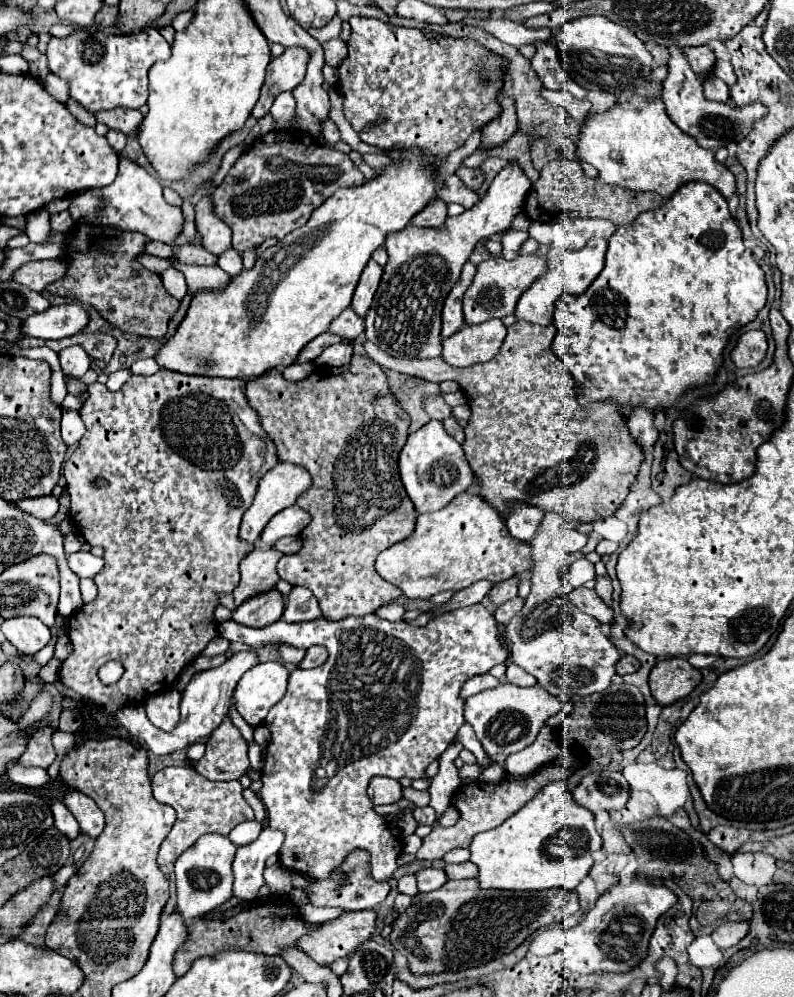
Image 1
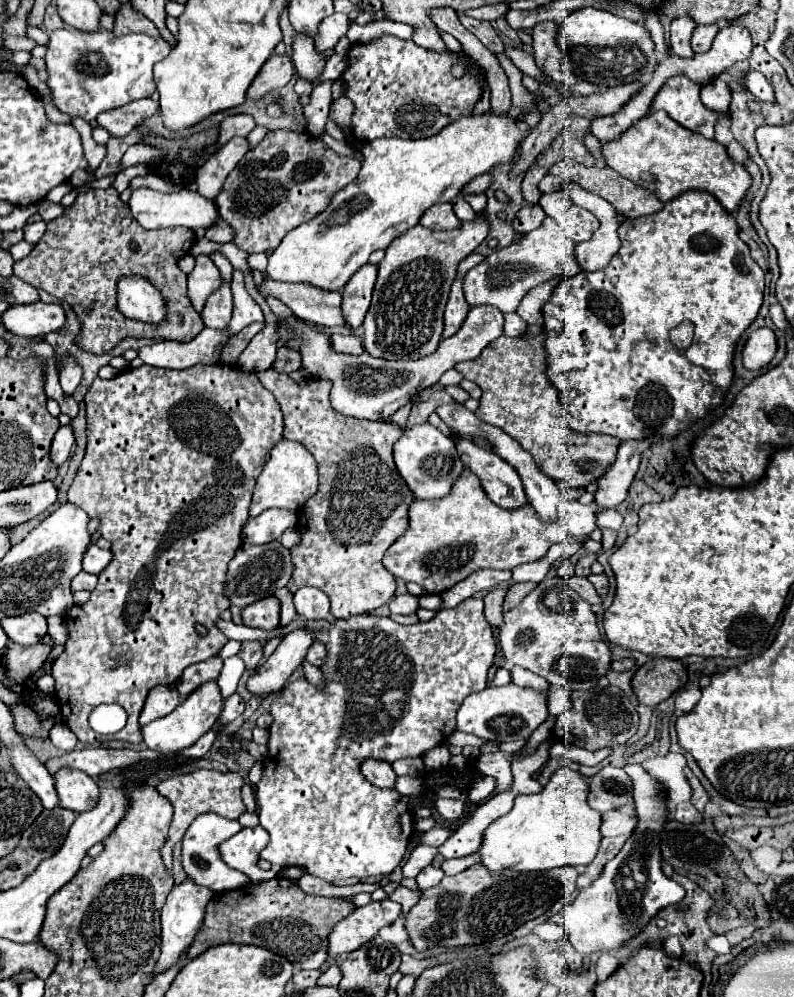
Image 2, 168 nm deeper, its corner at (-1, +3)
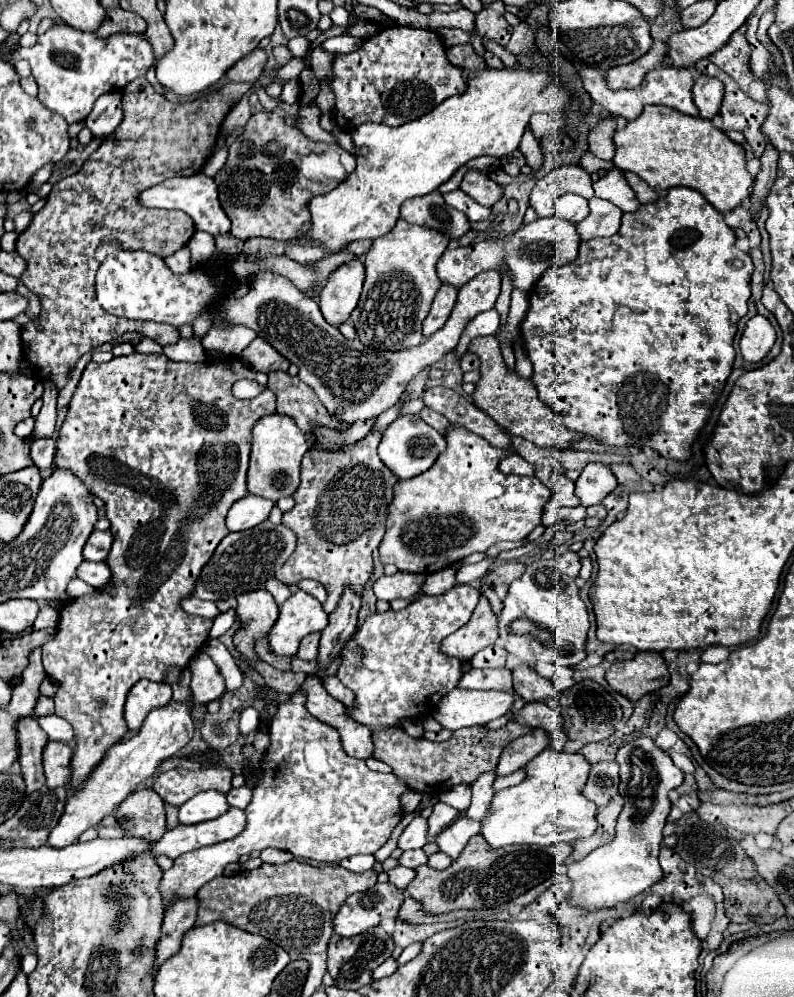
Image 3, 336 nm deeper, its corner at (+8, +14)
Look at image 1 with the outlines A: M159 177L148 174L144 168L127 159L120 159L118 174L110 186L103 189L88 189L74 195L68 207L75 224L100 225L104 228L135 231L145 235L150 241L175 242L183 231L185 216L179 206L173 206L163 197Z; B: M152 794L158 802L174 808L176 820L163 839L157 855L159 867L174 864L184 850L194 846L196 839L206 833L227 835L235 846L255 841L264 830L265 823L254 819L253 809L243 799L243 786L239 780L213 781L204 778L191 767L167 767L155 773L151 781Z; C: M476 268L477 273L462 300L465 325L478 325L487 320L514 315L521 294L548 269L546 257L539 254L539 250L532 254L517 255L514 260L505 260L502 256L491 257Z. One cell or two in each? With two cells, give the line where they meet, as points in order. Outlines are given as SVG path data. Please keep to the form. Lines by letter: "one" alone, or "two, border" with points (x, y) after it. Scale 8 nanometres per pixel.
A: one
B: two, border (254, 819), (241, 821), (227, 835)
C: one

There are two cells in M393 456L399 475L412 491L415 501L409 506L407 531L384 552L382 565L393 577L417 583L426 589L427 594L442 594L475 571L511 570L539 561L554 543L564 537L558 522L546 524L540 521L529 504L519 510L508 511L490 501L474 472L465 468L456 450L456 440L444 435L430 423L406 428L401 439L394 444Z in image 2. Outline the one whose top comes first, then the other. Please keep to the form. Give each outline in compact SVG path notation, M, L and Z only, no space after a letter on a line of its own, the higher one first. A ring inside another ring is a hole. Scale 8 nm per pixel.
M427 422L406 428L401 439L394 444L393 456L399 475L418 500L447 497L452 485L462 476L465 469L464 462L456 450L456 440L444 435Z
M467 468L452 485L447 497L432 500L415 499L409 506L408 516L407 531L384 552L382 565L393 577L417 583L426 589L427 594L442 594L459 581L467 579L475 571L511 570L516 566L539 561L546 556L548 549L554 543L558 543L564 537L558 522L546 524L540 521L529 504L515 511L498 507L488 499L474 472Z

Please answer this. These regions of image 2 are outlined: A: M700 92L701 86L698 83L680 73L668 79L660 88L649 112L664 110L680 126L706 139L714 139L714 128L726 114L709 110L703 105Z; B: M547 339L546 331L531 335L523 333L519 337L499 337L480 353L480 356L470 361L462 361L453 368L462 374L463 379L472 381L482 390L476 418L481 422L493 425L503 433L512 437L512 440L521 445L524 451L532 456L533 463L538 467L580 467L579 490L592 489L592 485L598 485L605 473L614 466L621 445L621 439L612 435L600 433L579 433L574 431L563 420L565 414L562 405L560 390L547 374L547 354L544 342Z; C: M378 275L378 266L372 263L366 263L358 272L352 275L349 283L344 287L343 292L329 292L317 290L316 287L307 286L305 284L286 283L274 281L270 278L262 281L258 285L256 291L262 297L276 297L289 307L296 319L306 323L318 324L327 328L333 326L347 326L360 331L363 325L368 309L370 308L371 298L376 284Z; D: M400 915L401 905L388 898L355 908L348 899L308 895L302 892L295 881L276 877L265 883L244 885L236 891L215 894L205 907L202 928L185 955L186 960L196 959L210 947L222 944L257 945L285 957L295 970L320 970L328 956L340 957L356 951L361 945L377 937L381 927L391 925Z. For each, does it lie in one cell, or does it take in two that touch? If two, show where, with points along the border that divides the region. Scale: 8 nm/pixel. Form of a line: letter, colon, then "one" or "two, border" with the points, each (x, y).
A: one
B: one
C: two, border (341, 292), (340, 310), (346, 320), (346, 325)
D: two, border (355, 909), (345, 916), (327, 935), (327, 953), (329, 955)

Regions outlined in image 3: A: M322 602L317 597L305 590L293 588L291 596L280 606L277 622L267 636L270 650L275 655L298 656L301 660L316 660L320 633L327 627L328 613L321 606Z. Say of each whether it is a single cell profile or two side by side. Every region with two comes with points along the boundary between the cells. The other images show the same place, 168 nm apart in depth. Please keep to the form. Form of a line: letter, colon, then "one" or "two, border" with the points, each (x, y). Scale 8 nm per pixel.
A: two, border (319, 633), (312, 632), (305, 635), (298, 643), (296, 654)

